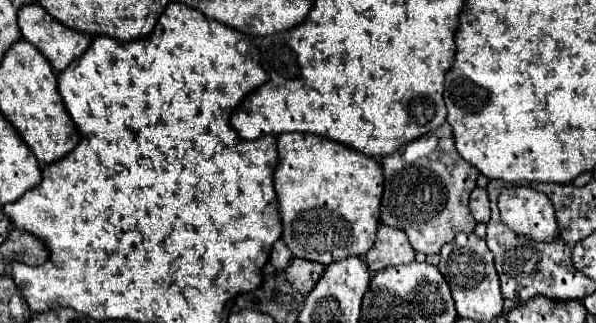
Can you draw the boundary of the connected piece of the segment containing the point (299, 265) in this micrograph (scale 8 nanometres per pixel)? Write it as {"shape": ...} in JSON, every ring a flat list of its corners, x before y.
{"shape":[[295,257,291,261,291,265,285,269,285,275,287,275,287,281,297,291,307,295,307,293,311,293,311,289,315,287,315,283,323,275,323,271,325,271,325,265,319,265,315,261,307,261,307,259,297,259]]}

